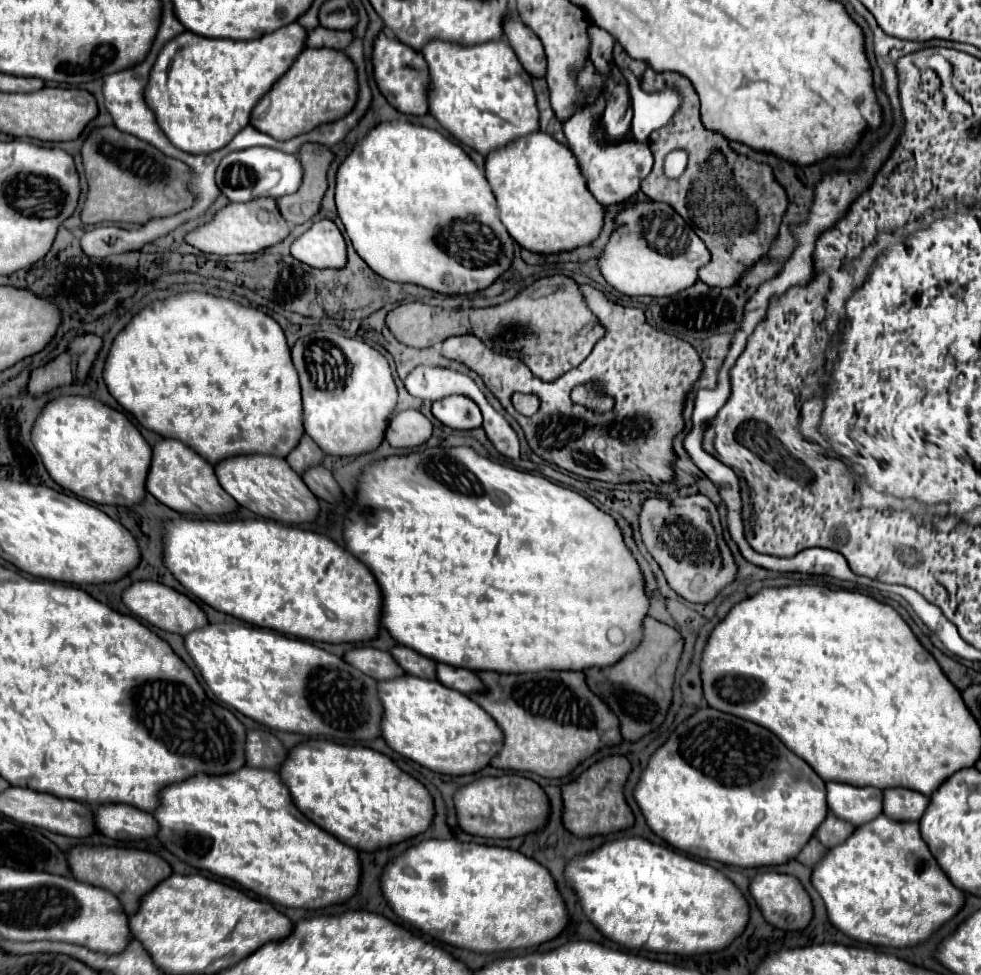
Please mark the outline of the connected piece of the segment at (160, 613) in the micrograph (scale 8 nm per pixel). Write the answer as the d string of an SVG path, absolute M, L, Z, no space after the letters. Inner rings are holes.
M138 581L138 583L134 583L132 587L128 587L124 591L124 603L136 617L148 621L150 625L156 625L158 629L170 631L170 633L186 635L186 633L190 633L194 629L200 629L200 627L208 625L208 617L206 617L204 609L198 603L194 603L184 593L178 593L176 589L166 587L162 583L154 583L154 581Z

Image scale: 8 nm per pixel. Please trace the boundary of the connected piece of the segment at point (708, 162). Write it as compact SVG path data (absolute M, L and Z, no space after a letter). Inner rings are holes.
M648 67L640 87L648 93L674 87L682 97L682 105L674 119L650 135L648 145L654 155L654 169L642 181L642 191L652 201L662 201L674 207L688 221L688 225L692 225L696 235L706 241L712 253L712 261L700 269L700 279L710 287L732 287L770 251L770 245L774 243L782 217L788 209L788 195L774 179L768 165L736 155L730 149L726 137L704 129L698 113L698 95L682 75L654 73ZM672 149L688 151L688 167L678 179L668 179L662 171L664 157Z

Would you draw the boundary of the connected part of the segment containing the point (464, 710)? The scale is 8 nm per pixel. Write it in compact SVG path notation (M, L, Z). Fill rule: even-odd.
M412 675L378 685L384 705L382 737L400 755L442 775L474 775L500 753L504 745L500 725L468 695Z

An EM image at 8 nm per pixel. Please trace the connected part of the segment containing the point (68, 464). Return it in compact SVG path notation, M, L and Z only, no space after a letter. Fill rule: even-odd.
M60 397L44 407L44 413L36 421L36 429L32 429L32 443L36 445L50 477L74 495L100 505L118 507L134 507L144 501L146 475L152 463L152 447L124 413L90 397Z

